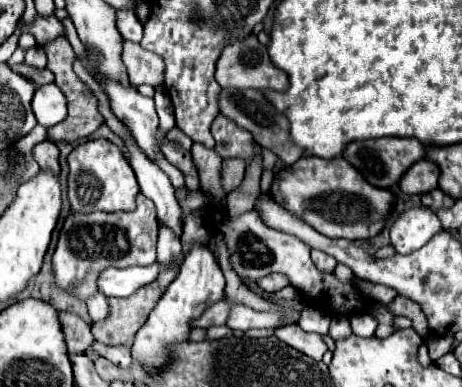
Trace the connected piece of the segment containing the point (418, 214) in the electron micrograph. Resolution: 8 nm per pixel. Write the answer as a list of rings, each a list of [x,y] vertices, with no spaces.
[[[411,207],[391,225],[391,245],[397,253],[413,253],[441,229],[441,221],[429,207]]]

